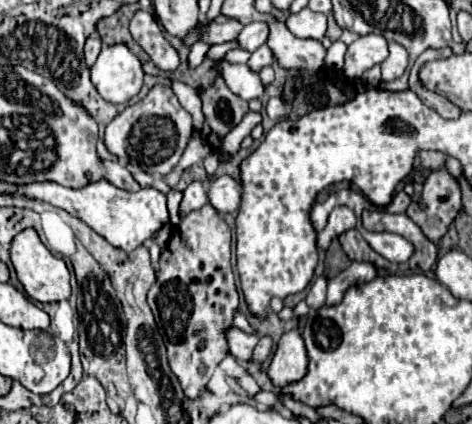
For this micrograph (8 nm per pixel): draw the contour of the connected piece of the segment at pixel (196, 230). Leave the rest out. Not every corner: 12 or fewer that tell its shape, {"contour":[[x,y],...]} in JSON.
{"contour":[[204,205],[162,249],[148,305],[196,399],[228,355],[230,227]]}

